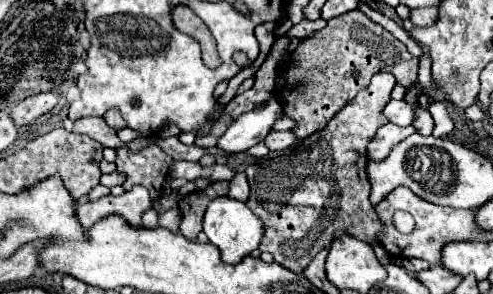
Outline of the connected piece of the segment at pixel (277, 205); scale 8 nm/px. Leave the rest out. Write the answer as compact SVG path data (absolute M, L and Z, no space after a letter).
M375 73L371 83L363 91L359 91L359 95L351 99L347 107L339 111L323 131L315 133L315 137L307 137L301 141L299 147L285 151L273 159L263 159L245 169L251 185L251 197L247 205L255 215L263 219L265 225L265 237L259 249L271 253L279 265L301 275L303 269L311 263L311 259L331 243L337 229L345 229L367 243L377 241L381 223L369 201L371 185L367 179L367 143L375 137L379 127L389 123L383 115L383 107L387 105L387 101L391 101L391 91L395 85L397 81L391 73Z

